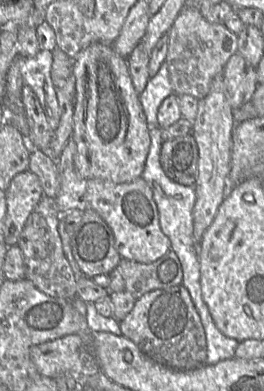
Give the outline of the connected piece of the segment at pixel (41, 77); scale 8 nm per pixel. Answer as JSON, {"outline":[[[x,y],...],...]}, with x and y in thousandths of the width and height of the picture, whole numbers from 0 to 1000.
{"outline":[[[152,128],[133,146],[64,148],[61,159],[91,215],[140,248],[189,327],[208,335],[227,312],[227,281],[193,205],[197,133]]]}

